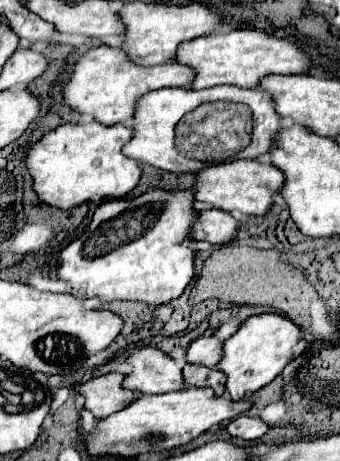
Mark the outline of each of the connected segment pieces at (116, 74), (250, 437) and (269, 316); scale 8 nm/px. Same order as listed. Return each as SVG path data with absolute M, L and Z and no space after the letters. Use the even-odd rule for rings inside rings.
M100 45L90 49L74 65L74 73L68 85L64 87L64 97L72 109L80 113L90 113L94 115L96 121L104 125L116 125L116 123L126 123L134 117L138 99L144 97L146 93L162 87L188 87L192 85L194 77L196 77L194 69L180 65L178 61L144 67L144 65L136 65L122 49Z
M240 415L226 429L232 437L244 439L244 441L258 441L268 431L268 425L260 417Z
M262 313L246 319L242 327L224 341L224 357L218 365L228 375L226 389L232 399L242 399L244 395L250 395L258 391L260 387L268 385L272 379L276 379L282 369L292 361L294 347L302 339L302 329L280 313Z

